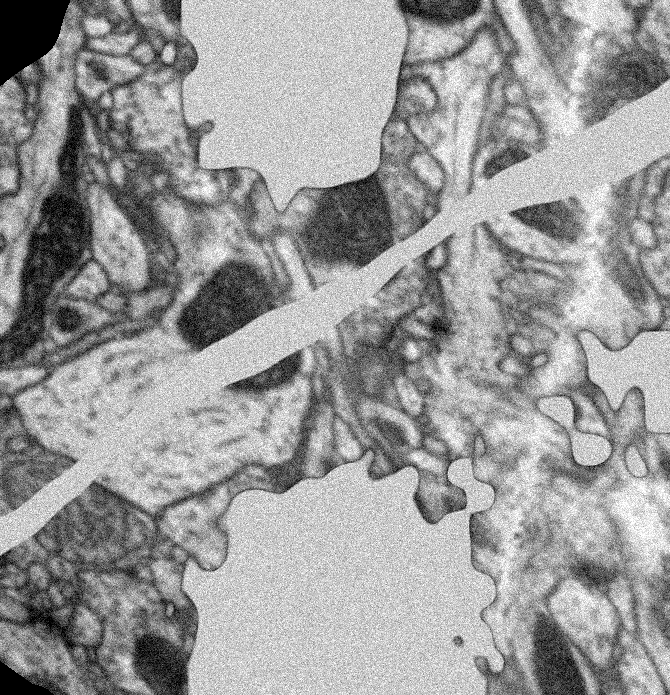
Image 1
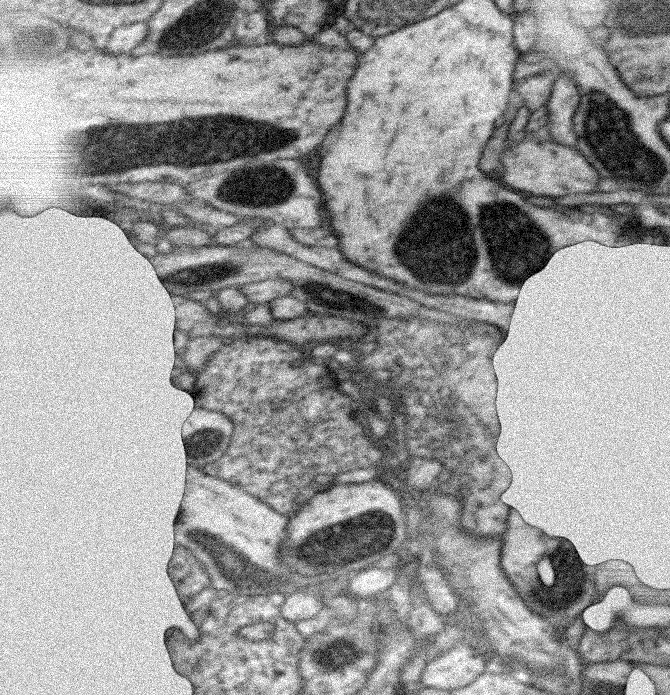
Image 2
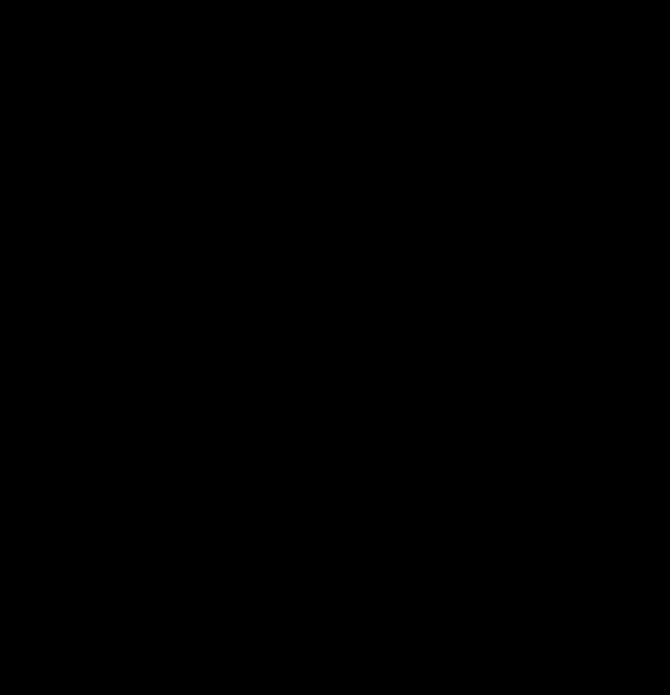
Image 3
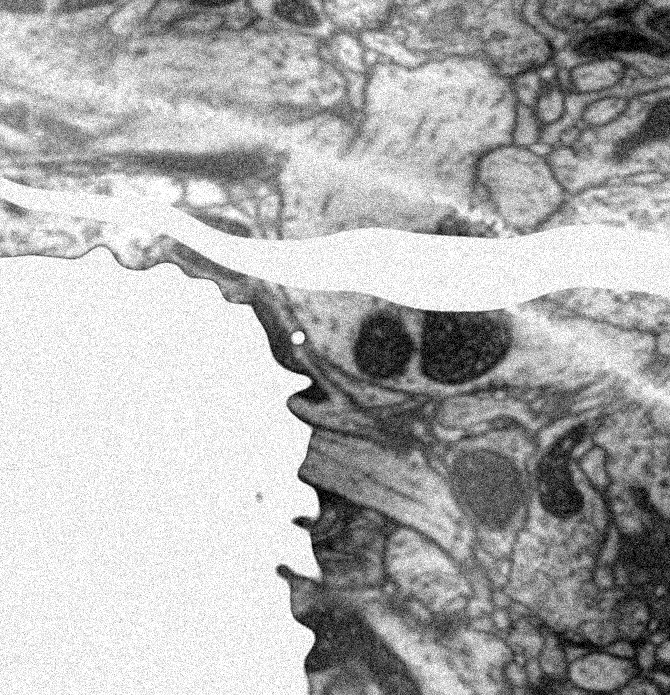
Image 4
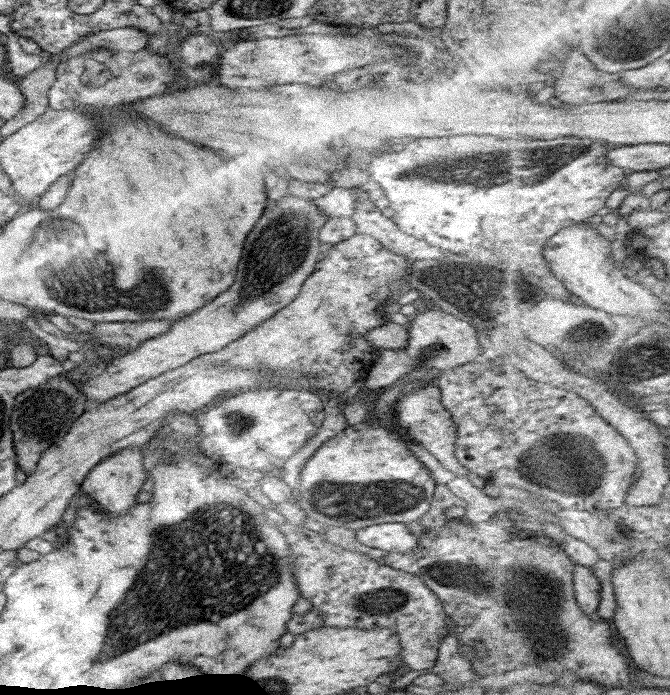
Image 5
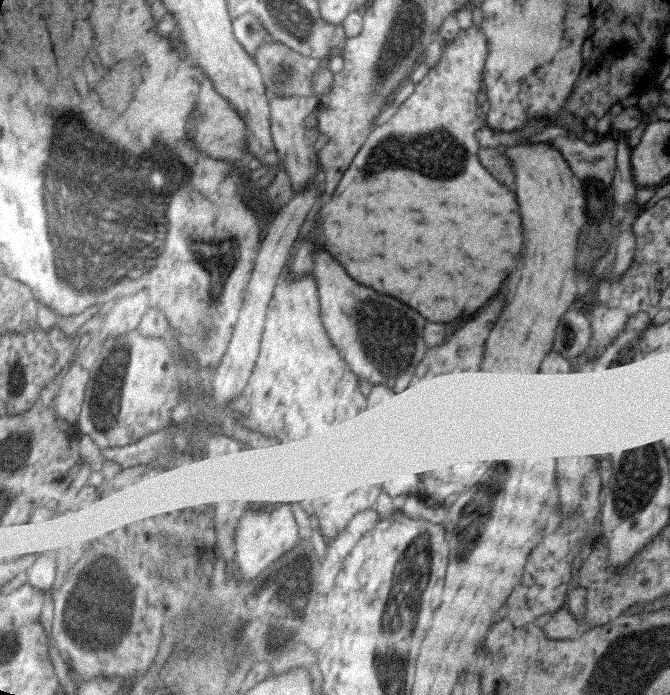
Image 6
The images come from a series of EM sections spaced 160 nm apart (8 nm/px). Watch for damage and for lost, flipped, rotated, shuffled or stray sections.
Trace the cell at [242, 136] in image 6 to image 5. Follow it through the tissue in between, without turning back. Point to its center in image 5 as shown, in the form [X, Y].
[113, 485]

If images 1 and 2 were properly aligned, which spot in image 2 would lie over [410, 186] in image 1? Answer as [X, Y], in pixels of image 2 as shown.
[433, 441]

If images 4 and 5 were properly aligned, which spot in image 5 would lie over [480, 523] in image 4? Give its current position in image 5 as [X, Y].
[51, 456]

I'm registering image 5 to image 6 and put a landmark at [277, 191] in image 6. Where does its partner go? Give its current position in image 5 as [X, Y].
[165, 384]

